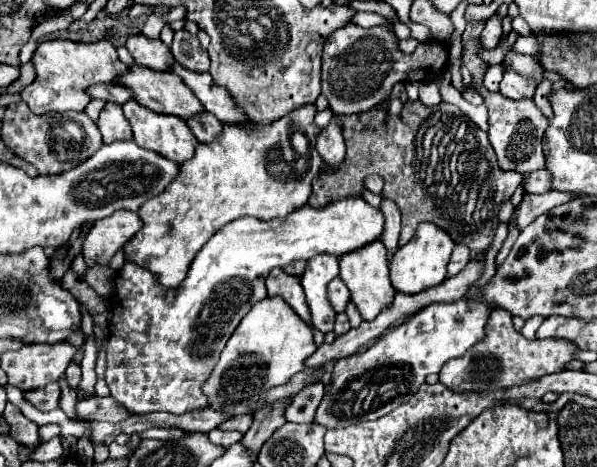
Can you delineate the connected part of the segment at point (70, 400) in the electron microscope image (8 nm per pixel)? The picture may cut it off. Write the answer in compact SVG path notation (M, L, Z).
M60 379L58 383L60 383L60 387L62 387L60 409L62 409L70 419L74 419L74 417L76 417L76 413L74 413L74 407L76 407L76 393L74 393L72 389L68 389L68 385L66 385L64 379Z

